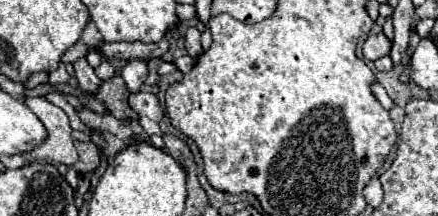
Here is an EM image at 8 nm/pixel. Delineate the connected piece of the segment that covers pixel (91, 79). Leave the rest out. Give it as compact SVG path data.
M85 57L77 59L77 63L75 63L73 67L75 67L75 77L77 77L77 81L79 81L79 87L81 87L85 93L95 93L95 91L99 89L101 81L99 81L99 77L95 75L93 67L87 63L87 59L85 59Z

